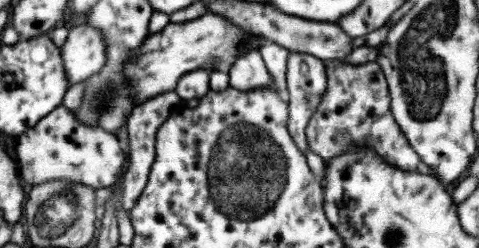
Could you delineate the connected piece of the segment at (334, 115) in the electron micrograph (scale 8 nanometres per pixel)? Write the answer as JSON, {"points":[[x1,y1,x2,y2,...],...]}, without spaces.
{"points":[[342,59,324,60,328,88,317,111,306,127,310,147,325,162,350,151,352,145,371,147,383,161,407,172,434,177,436,173,423,165,390,111,389,88,382,68,374,61,355,65]]}

